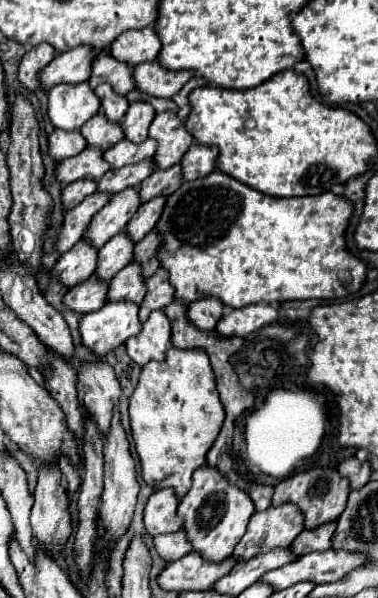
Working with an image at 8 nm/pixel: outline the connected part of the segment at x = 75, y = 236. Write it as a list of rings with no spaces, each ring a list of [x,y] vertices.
[[[95,192],[95,194],[87,196],[79,206],[67,210],[65,216],[63,216],[61,232],[55,240],[55,250],[59,254],[63,254],[65,250],[71,250],[81,240],[83,230],[89,224],[89,218],[93,218],[93,214],[99,212],[107,202],[109,202],[107,194],[97,194]]]

